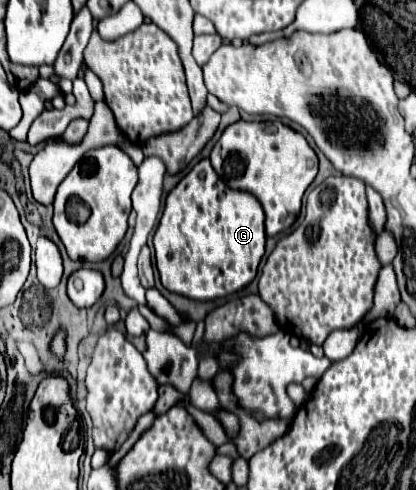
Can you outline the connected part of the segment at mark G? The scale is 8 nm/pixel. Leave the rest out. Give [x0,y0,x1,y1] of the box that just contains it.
[154,160,264,300]

